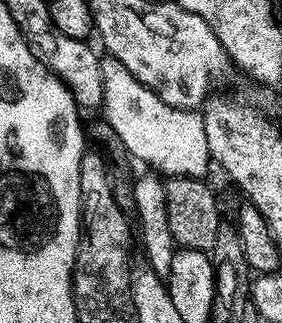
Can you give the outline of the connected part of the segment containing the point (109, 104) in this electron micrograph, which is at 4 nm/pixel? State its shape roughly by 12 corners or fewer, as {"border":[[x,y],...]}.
{"border":[[102,59],[105,118],[166,177],[206,177],[203,114]]}

